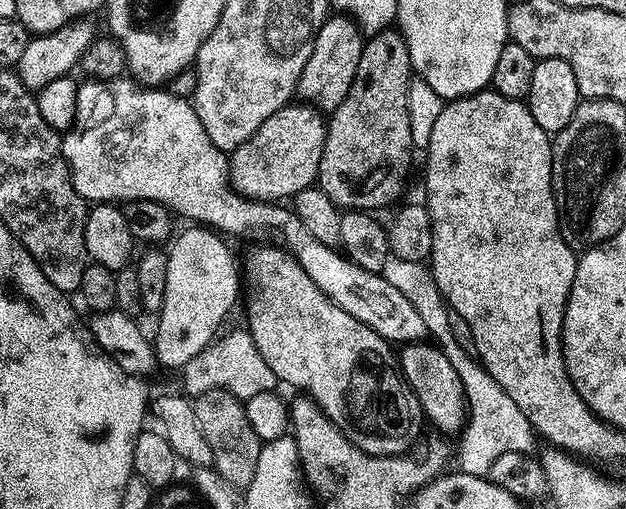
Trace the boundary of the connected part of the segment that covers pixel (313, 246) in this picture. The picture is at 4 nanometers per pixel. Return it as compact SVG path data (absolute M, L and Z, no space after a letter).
M115 77L112 81L85 80L78 91L78 111L74 115L74 123L63 134L60 151L68 164L74 187L85 202L123 203L134 199L150 199L154 203L162 203L173 214L181 213L189 217L189 222L203 223L224 235L244 233L247 229L256 233L259 229L276 228L288 243L287 250L306 271L306 275L310 275L316 286L331 301L338 303L346 315L354 315L358 323L366 323L366 327L390 343L420 343L429 336L417 308L393 284L388 283L382 273L366 271L366 267L358 267L340 249L331 249L326 247L326 243L318 243L318 239L314 239L314 235L302 227L302 219L298 219L291 208L280 203L249 201L247 197L241 197L228 179L229 154L214 147L191 100L176 97L160 87L141 87L135 80L124 77Z

